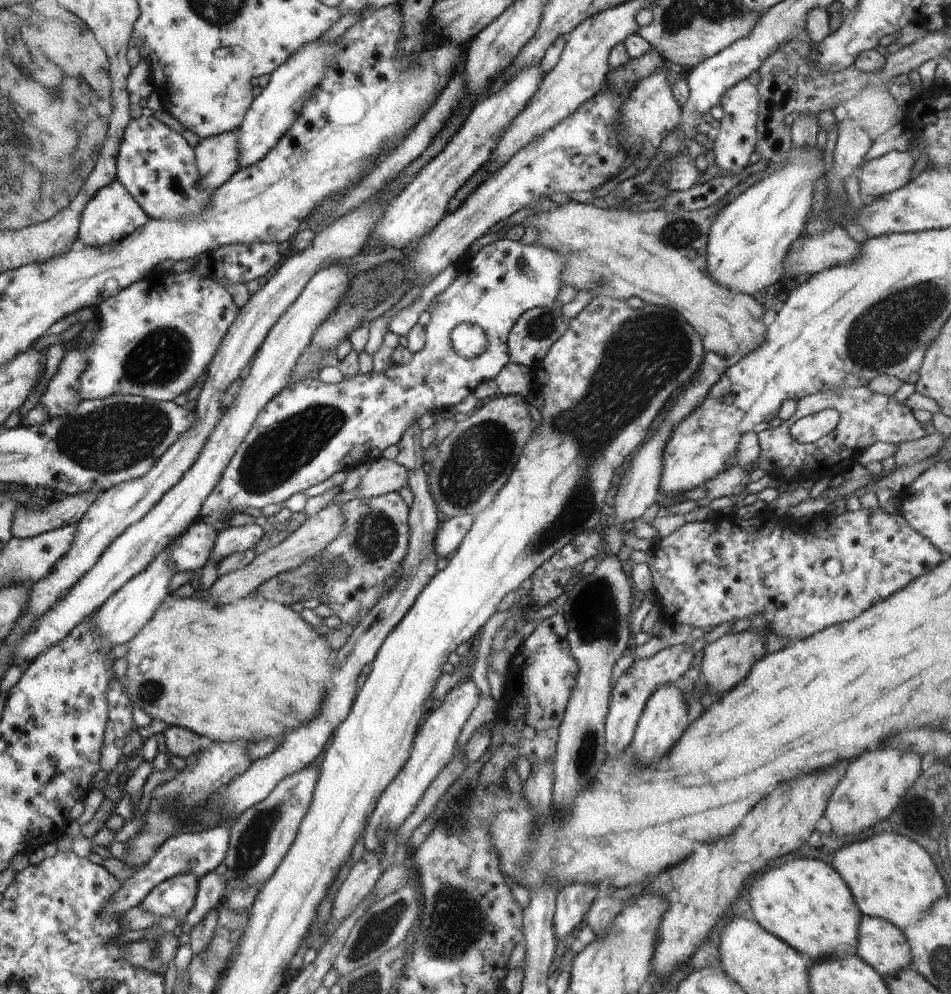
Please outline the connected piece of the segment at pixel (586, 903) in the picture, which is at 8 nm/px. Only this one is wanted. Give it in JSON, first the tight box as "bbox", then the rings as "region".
{"bbox":[552,884,599,941],"region":[[[568,884],[558,892],[552,924],[557,941],[570,935],[584,920],[590,905],[599,895],[597,886],[590,884]]]}

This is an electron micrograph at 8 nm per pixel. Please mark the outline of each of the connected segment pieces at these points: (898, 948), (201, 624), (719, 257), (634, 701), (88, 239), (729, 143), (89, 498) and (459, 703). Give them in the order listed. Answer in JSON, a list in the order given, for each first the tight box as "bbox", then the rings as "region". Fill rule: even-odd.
[{"bbox":[857,915,912,977],"region":[[[862,915],[857,956],[881,977],[912,967],[910,953],[910,944],[897,926],[880,917]]]},{"bbox":[122,593,334,745],"region":[[[256,593],[238,599],[234,604],[218,606],[216,602],[208,598],[187,597],[176,598],[167,596],[164,602],[156,609],[151,621],[131,641],[128,641],[128,653],[126,664],[128,670],[122,681],[124,692],[130,698],[131,706],[142,708],[153,720],[162,720],[168,726],[178,726],[191,730],[194,734],[207,737],[212,741],[228,742],[262,742],[262,740],[278,740],[280,745],[284,742],[284,736],[292,732],[298,726],[304,726],[320,716],[320,708],[326,696],[326,686],[332,678],[332,666],[334,664],[334,651],[327,637],[317,633],[310,624],[302,619],[302,616],[293,611],[289,606],[266,600]]]},{"bbox":[706,148,826,296],"region":[[[793,148],[774,172],[752,184],[748,190],[736,196],[730,204],[721,208],[711,224],[706,252],[706,272],[722,288],[752,296],[756,292],[772,291],[774,285],[785,279],[784,258],[790,252],[792,242],[802,236],[806,218],[812,210],[812,198],[816,182],[826,175],[823,154],[816,148]]]},{"bbox":[605,645,694,758],"region":[[[671,645],[649,658],[635,658],[629,672],[624,672],[613,686],[605,718],[605,738],[607,758],[614,758],[625,750],[636,732],[636,724],[644,712],[650,695],[658,687],[670,682],[679,682],[686,670],[691,668],[694,650],[691,646]]]},{"bbox":[80,182,148,248],"region":[[[111,182],[108,186],[103,186],[92,197],[92,200],[86,204],[82,211],[80,220],[80,242],[84,248],[104,248],[104,246],[112,246],[116,242],[120,242],[123,238],[134,234],[136,230],[140,230],[144,224],[148,222],[148,214],[136,202],[135,197],[121,183]]]},{"bbox":[714,79,760,176],"region":[[[748,79],[740,80],[734,84],[726,94],[720,98],[724,115],[720,120],[718,131],[714,135],[714,164],[720,166],[724,176],[733,176],[748,165],[750,154],[754,152],[757,138],[758,105],[760,104],[760,92],[757,86],[751,84]]]},{"bbox":[11,492,100,539],"region":[[[100,492],[61,495],[42,510],[30,510],[27,506],[19,505],[11,531],[16,538],[25,539],[66,525],[77,525],[98,496]]]},{"bbox":[362,679,480,852],"region":[[[472,679],[461,681],[447,692],[442,706],[424,717],[416,733],[409,759],[398,776],[384,790],[380,800],[376,803],[374,814],[370,814],[367,820],[362,840],[365,852],[383,852],[383,844],[377,841],[376,837],[380,839],[382,832],[386,830],[397,830],[412,814],[412,810],[416,808],[424,792],[432,784],[432,780],[454,758],[458,750],[458,736],[479,700],[480,692]]]}]

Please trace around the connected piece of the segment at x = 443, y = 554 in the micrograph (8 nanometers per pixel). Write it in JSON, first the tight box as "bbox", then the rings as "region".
{"bbox":[434,516,474,559],"region":[[[472,516],[442,518],[438,532],[436,532],[436,538],[434,538],[434,552],[436,552],[438,559],[448,558],[456,552],[473,522],[474,517]]]}

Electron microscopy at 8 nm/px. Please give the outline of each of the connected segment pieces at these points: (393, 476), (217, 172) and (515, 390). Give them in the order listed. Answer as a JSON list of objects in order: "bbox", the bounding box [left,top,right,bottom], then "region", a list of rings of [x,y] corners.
[{"bbox":[358,457,408,498],"region":[[[384,457],[372,461],[368,471],[358,484],[358,494],[361,498],[372,498],[397,492],[408,485],[408,470],[395,460]]]},{"bbox":[193,128,240,192],"region":[[[238,128],[232,132],[201,139],[193,148],[200,174],[199,186],[209,192],[224,184],[240,168],[238,164]]]},{"bbox":[494,363,535,398],"region":[[[508,363],[495,376],[494,380],[502,395],[523,396],[527,398],[535,371],[518,363]]]}]

